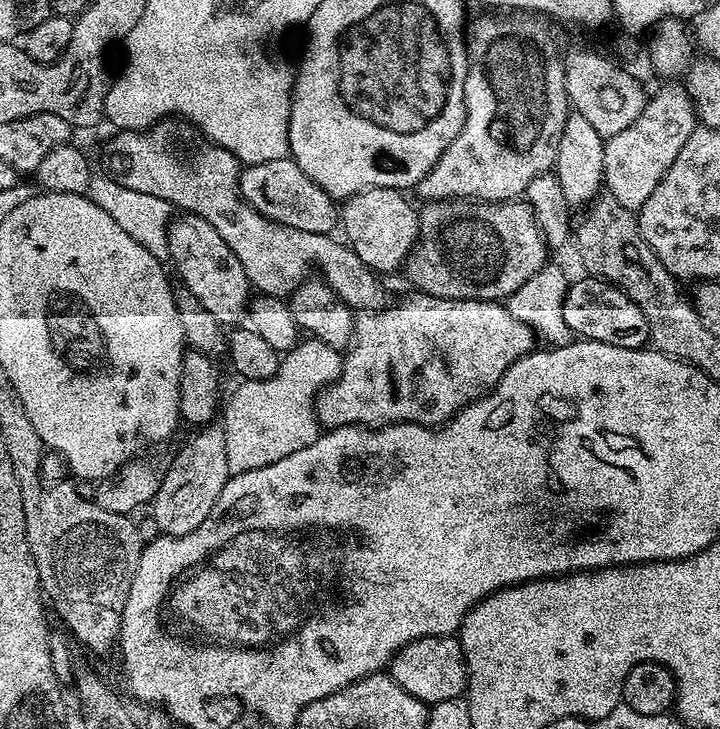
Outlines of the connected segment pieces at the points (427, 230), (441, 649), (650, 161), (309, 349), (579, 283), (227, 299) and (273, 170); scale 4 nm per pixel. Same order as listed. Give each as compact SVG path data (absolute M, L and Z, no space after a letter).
M449 198L425 203L423 207L419 209L420 236L402 265L402 273L416 287L413 289L417 293L443 300L504 302L510 294L514 294L514 290L518 290L518 286L526 283L526 278L534 278L534 274L549 263L550 249L538 230L531 206L523 199L477 202Z
M423 636L398 650L392 658L390 675L406 694L429 706L446 702L446 698L461 698L466 692L466 669L459 639L451 636Z
M666 82L652 97L647 99L642 114L619 134L607 137L604 141L603 187L622 202L622 206L639 210L642 202L654 194L658 182L674 166L686 138L698 127L696 110L687 87L680 82Z
M315 338L301 339L289 352L280 357L280 365L269 380L246 380L245 385L235 391L222 408L222 423L225 428L226 462L230 473L258 470L260 466L270 466L287 458L298 450L306 450L310 442L321 435L322 428L316 419L316 398L323 388L327 388L339 378L342 367L341 349L326 346L326 342Z
M585 275L584 280L573 279L568 286L568 293L564 296L562 314L564 326L569 333L577 337L606 342L610 346L623 348L643 348L649 343L648 322L646 314L638 308L634 301L620 288L608 284L604 280Z
M180 214L170 222L166 236L169 259L176 266L180 276L179 283L188 288L190 294L194 294L194 298L198 298L198 302L202 302L202 306L206 306L206 310L210 310L210 314L214 314L214 318L218 318L220 324L239 325L245 319L246 309L250 303L250 295L248 296L250 285L246 278L246 270L242 270L242 262L238 262L234 250L230 250L230 246L226 246L225 240L219 236L218 230L214 230L214 226L210 226L210 222L206 222L206 218Z
M285 158L274 162L247 165L240 174L240 193L251 208L258 210L275 224L306 230L306 234L335 233L338 228L338 204L305 174L295 160Z

